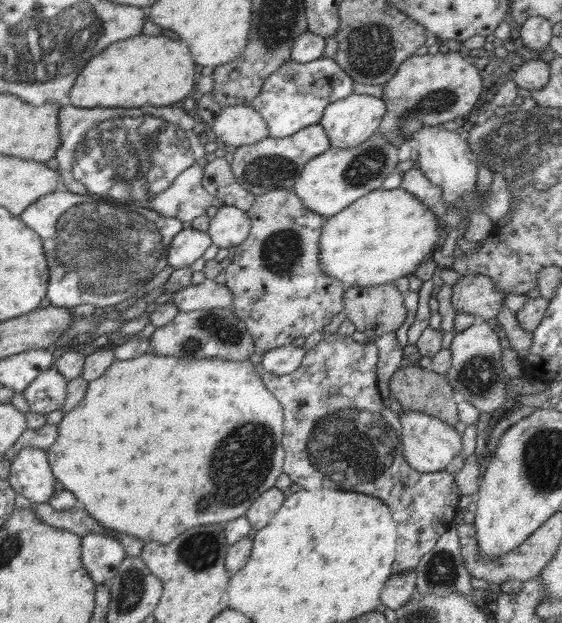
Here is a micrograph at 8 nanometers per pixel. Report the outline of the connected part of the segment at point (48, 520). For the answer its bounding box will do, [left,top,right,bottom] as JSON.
[31,503,111,537]

